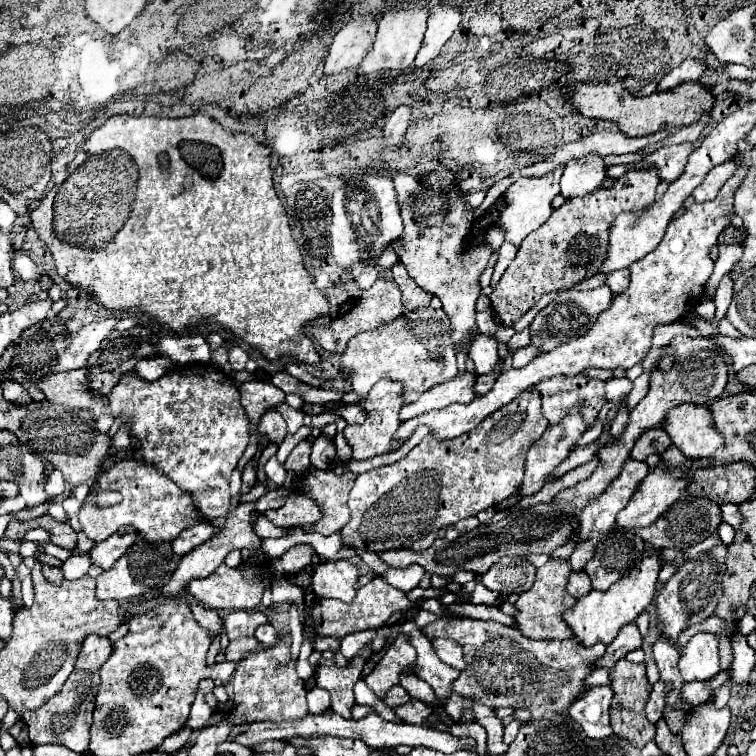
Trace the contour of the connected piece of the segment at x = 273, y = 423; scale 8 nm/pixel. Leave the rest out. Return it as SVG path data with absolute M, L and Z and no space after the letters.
M270 407L262 417L260 417L260 421L258 421L258 425L256 425L256 437L268 437L268 441L270 443L274 443L274 445L280 445L282 443L282 439L286 437L286 425L284 425L284 419L280 417L280 413L278 413L278 409L274 409L274 407Z

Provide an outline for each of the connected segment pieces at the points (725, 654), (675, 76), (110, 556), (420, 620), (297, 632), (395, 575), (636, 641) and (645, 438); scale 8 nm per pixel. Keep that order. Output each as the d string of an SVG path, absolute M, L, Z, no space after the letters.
M718 635L718 637L720 637L720 661L722 661L722 669L730 669L730 663L732 663L730 639L726 635Z
M686 59L684 63L680 63L676 69L672 69L668 75L664 75L658 81L656 91L668 91L668 89L674 89L676 85L682 85L682 83L696 83L704 71L706 71L706 65L702 61Z
M120 529L116 531L112 537L108 537L102 543L96 543L88 557L92 561L92 565L102 567L104 571L108 571L118 559L120 555L124 555L124 551L136 541L136 533L132 533L132 529Z
M421 609L416 615L413 616L412 621L420 627L425 627L426 625L434 622L439 617L452 617L450 613L442 613L442 615L436 615L435 613L430 613Z
M294 605L290 609L290 635L292 635L292 657L294 657L294 661L298 661L298 649L302 645L302 623L298 619Z
M414 563L414 565L410 565L410 567L404 569L404 571L390 569L384 579L386 579L392 587L398 587L398 589L402 589L404 593L408 593L410 589L418 587L418 583L420 583L420 579L424 577L424 573L426 573L424 567L420 567L418 563Z
M636 623L624 625L618 631L616 639L608 645L604 657L600 659L600 667L612 669L628 651L636 651L636 649L640 649L640 645L642 645L642 635L638 631L638 625Z
M646 431L632 447L630 457L638 461L646 461L648 455L652 453L664 453L668 447L672 447L672 439L668 433L658 433L658 431Z

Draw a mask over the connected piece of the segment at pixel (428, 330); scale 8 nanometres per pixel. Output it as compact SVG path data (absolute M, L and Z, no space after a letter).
M420 307L400 315L390 323L382 323L372 331L364 331L352 337L348 341L346 351L340 355L340 375L342 379L350 381L354 393L360 395L360 401L356 401L354 405L358 405L366 415L368 411L364 403L368 391L382 377L400 381L404 385L402 391L404 403L414 403L424 391L432 389L434 385L454 379L458 367L456 367L456 353L452 345L448 345L448 333L450 333L450 321L444 309Z

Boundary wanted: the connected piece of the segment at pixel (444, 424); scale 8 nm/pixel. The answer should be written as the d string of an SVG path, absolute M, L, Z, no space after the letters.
M738 167L736 173L724 183L724 187L718 191L716 199L704 201L704 203L692 203L684 215L674 219L660 245L648 253L646 257L638 259L636 263L630 265L630 285L624 295L614 297L612 305L598 315L590 331L578 339L572 339L550 353L542 353L534 357L526 367L522 369L510 369L506 373L500 373L494 387L482 395L476 397L468 405L450 405L442 411L420 415L416 419L404 421L398 431L396 431L396 441L406 443L412 433L416 431L418 425L428 425L430 435L436 439L446 439L446 437L456 437L466 431L472 431L484 417L518 397L522 391L534 387L542 379L554 377L554 375L576 375L582 373L590 367L598 369L630 369L636 363L640 363L650 345L652 345L652 335L658 325L672 323L682 319L686 313L694 311L696 305L702 299L704 285L708 277L714 271L714 261L710 259L710 249L718 245L718 235L730 225L734 217L734 195L740 189L740 183L746 177L746 167Z

